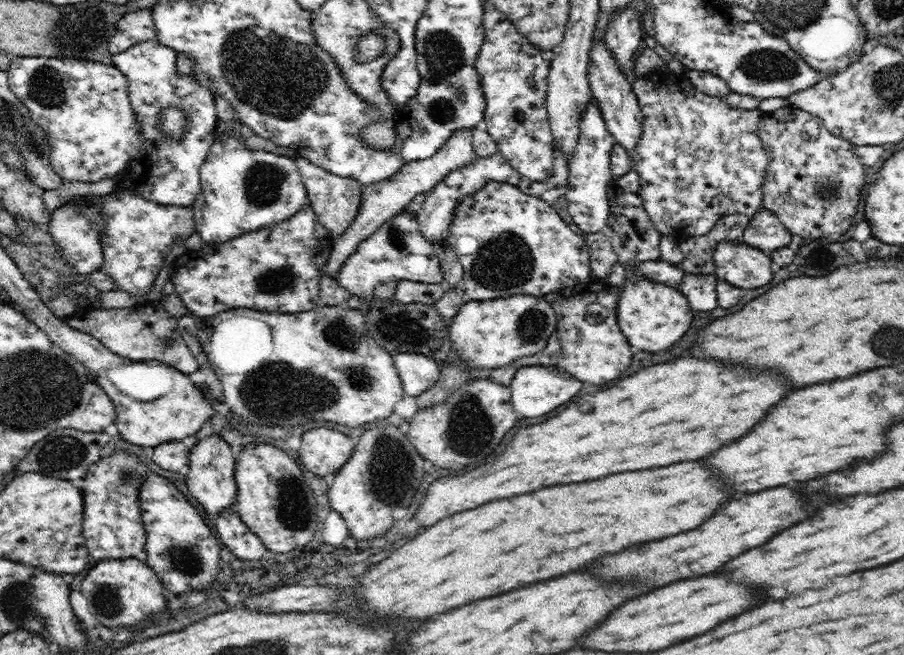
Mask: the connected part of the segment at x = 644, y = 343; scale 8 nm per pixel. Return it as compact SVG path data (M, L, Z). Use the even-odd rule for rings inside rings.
M628 260L624 267L626 269L626 282L617 295L618 304L616 312L620 330L628 338L628 342L640 350L646 352L660 352L668 350L672 344L676 344L692 322L692 308L686 300L687 296L680 288L672 288L666 284L660 284L655 280L644 278L637 274L640 262Z

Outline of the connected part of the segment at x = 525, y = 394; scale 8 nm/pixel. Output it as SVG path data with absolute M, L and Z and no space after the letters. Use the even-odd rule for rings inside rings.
M561 365L554 367L524 366L516 371L511 383L511 401L514 410L526 418L536 418L552 412L554 408L566 404L582 388L582 382L562 370Z

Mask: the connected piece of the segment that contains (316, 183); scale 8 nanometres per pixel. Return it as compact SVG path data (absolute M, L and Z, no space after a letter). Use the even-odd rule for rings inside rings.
M306 158L295 159L301 179L307 190L308 202L317 214L317 219L326 227L332 238L339 237L354 222L358 214L364 185L352 177L332 174L322 167L316 166Z

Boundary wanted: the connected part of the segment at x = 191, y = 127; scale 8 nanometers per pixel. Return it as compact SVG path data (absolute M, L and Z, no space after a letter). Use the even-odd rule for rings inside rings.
M154 39L135 44L128 50L112 56L113 65L128 79L130 107L136 113L136 119L140 123L140 131L144 137L139 154L127 164L124 176L118 180L114 192L130 191L146 198L146 200L160 204L190 207L201 191L200 167L206 161L210 147L217 138L215 130L219 118L214 95L194 80L191 75L179 76L176 69L176 54L175 50L162 44L158 39ZM168 107L178 107L186 113L188 124L186 124L184 134L180 138L165 136L159 127L159 112Z

